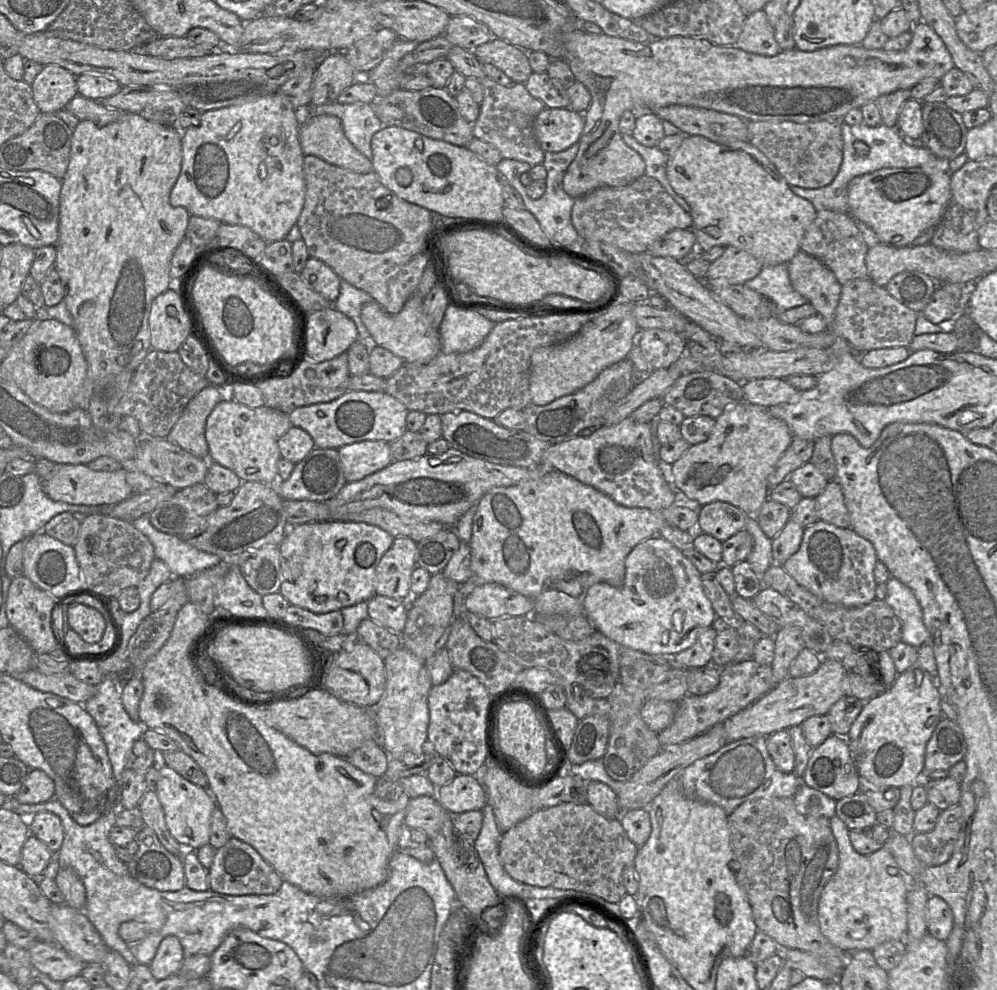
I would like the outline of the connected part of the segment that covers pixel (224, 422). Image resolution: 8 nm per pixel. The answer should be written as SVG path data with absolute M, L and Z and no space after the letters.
M223 400L212 410L206 421L205 437L209 447L208 461L215 461L233 470L241 481L276 484L277 463L281 458L278 440L290 428L289 415L267 407L251 408L235 400Z

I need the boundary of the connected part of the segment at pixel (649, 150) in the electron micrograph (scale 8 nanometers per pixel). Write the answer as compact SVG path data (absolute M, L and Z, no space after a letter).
M622 135L624 142L637 151L646 164L645 175L653 177L660 182L667 193L691 215L691 207L671 186L667 178L667 163L669 156L664 154L658 147L646 147L640 144L632 135Z

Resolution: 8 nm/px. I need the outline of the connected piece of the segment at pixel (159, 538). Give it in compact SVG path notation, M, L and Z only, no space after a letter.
M143 515L132 523L150 540L154 547L155 558L165 562L173 577L189 577L223 560L216 554L189 545L181 536L159 531L151 524L148 515Z

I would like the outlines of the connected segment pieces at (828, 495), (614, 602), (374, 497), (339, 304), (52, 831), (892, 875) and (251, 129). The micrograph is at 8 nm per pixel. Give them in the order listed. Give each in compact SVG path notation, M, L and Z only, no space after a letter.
M836 479L828 482L824 490L814 498L818 519L839 528L850 528L850 516L844 495Z
M659 535L640 542L628 554L621 587L597 582L588 589L584 615L609 639L633 650L666 657L690 648L699 632L712 627L717 618L704 593L700 572L682 550Z
M451 447L442 454L427 453L414 459L394 460L361 480L347 482L335 497L325 501L331 513L331 521L348 521L349 515L380 507L401 517L435 521L454 527L461 516L490 489L539 479L552 469L541 464L535 467L495 464Z
M341 280L340 294L334 301L333 307L354 321L361 341L372 343L371 334L361 319L362 306L371 300L373 298L370 294L352 286L345 280Z
M42 811L29 817L30 834L44 842L56 854L64 839L60 818L52 812Z
M837 816L829 821L837 841L839 857L837 871L820 895L818 920L821 933L846 953L872 951L887 941L905 941L908 930L908 877L887 849L861 855L851 844L850 830L846 824Z
M280 91L243 104L205 111L198 125L183 132L182 169L170 194L172 206L184 207L193 216L246 226L267 243L286 239L297 224L306 200L305 154L299 139L301 125L301 113Z

